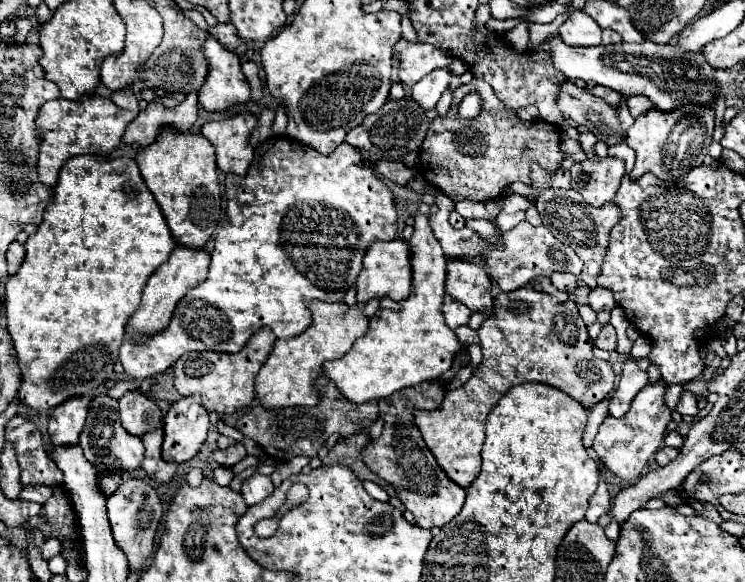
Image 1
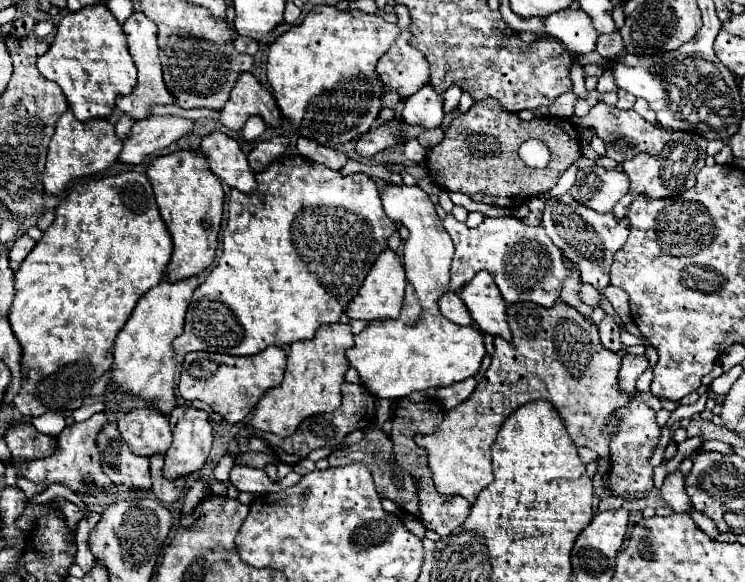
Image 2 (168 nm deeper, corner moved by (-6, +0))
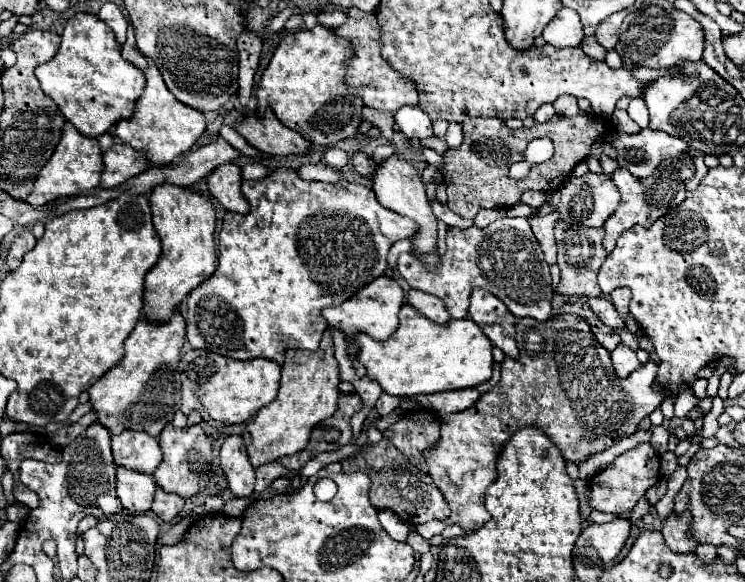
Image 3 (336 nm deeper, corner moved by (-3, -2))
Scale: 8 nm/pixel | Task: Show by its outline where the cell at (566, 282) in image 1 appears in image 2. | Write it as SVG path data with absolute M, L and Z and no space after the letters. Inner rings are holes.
M582 283L582 287L580 287L580 299L586 303L586 305L590 305L590 307L598 307L598 303L600 303L600 291L596 291L594 287L590 287L590 285L586 285L586 283Z

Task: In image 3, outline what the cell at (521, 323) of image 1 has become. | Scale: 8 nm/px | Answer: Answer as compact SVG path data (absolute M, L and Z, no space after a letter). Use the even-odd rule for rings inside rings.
M559 315L545 323L517 321L515 339L519 343L519 359L513 361L511 357L505 357L501 365L501 381L489 393L481 395L481 401L477 401L473 409L443 417L439 443L425 451L429 475L451 507L451 517L447 523L461 525L465 533L473 533L491 519L483 501L485 489L497 479L497 457L505 447L505 441L509 441L511 435L521 427L539 427L559 447L565 461L581 463L591 455L609 449L619 439L633 435L641 419L659 409L667 395L673 397L669 389L655 389L657 365L653 361L639 367L627 379L617 377L609 351L597 343L589 325L581 321L581 317Z

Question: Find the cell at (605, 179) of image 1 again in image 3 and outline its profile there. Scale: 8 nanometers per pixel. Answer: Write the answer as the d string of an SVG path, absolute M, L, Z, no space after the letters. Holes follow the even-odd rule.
M587 173L579 179L569 177L561 185L561 203L557 213L561 221L577 223L583 227L601 227L619 205L617 189L607 175Z

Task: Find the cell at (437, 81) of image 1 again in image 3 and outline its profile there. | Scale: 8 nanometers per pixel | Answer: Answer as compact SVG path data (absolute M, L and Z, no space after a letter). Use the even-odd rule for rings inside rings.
M419 107L399 109L397 115L395 115L395 121L397 121L397 125L401 127L401 131L407 139L425 139L425 137L433 135L431 119Z

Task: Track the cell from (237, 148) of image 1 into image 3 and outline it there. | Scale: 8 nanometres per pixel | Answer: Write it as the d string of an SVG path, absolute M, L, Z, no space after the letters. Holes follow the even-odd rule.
M221 165L207 177L207 189L211 197L215 197L225 211L245 215L249 211L247 199L241 195L241 169L237 165Z

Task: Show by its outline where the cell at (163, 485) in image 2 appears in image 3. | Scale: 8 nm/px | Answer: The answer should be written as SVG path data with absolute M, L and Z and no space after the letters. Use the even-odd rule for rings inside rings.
M157 489L151 511L165 523L171 523L173 519L179 517L179 513L183 511L183 505L185 505L185 501L181 497L177 497L175 493L165 493L163 489Z

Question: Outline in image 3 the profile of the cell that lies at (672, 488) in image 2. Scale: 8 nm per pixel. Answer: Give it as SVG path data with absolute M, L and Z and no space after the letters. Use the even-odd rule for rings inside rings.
M675 513L665 519L663 523L663 539L665 543L669 545L669 549L673 549L673 553L691 553L695 549L695 541L687 535L687 529L689 529L689 515L681 515L677 517Z

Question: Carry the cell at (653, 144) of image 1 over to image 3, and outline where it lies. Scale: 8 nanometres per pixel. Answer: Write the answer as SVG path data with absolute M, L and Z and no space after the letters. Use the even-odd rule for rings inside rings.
M665 161L665 165L661 165L661 169L657 169L657 173L653 173L653 177L649 177L645 181L637 181L627 169L617 169L611 175L611 179L613 179L617 191L621 193L621 203L619 203L617 211L603 225L603 229L605 229L605 239L603 239L605 251L611 253L615 249L615 241L623 231L627 231L635 225L649 227L659 217L667 215L669 209L681 205L685 199L685 181L691 179L693 175L695 175L693 161Z

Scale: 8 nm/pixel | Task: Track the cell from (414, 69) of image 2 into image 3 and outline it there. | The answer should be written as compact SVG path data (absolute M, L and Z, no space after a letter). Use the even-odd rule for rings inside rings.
M349 9L347 21L333 31L337 37L343 37L351 41L353 45L353 57L347 65L345 73L345 83L349 91L357 97L363 99L365 107L377 109L377 111L397 111L405 105L417 105L417 89L413 83L405 81L401 73L395 69L389 69L385 65L385 59L381 57L381 39L379 39L379 29L377 29L377 19L375 13L361 13L359 9Z

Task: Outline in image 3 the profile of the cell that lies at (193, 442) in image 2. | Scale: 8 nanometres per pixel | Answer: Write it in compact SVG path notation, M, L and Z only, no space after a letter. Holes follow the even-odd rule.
M167 425L159 435L159 447L163 451L163 461L155 469L153 479L163 491L177 493L183 499L189 499L209 487L209 463L213 461L211 441L199 425L185 427L185 429Z

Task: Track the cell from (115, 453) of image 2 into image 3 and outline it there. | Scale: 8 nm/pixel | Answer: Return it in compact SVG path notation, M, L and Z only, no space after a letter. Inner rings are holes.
M117 467L117 497L125 509L133 513L147 513L155 497L153 477L129 473L129 469Z

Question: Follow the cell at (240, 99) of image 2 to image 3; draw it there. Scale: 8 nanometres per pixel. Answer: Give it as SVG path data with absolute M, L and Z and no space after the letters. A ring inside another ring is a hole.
M271 109L265 111L265 119L251 115L243 119L235 129L247 139L247 143L269 155L305 155L313 149L311 141L281 125L281 121L273 117Z

